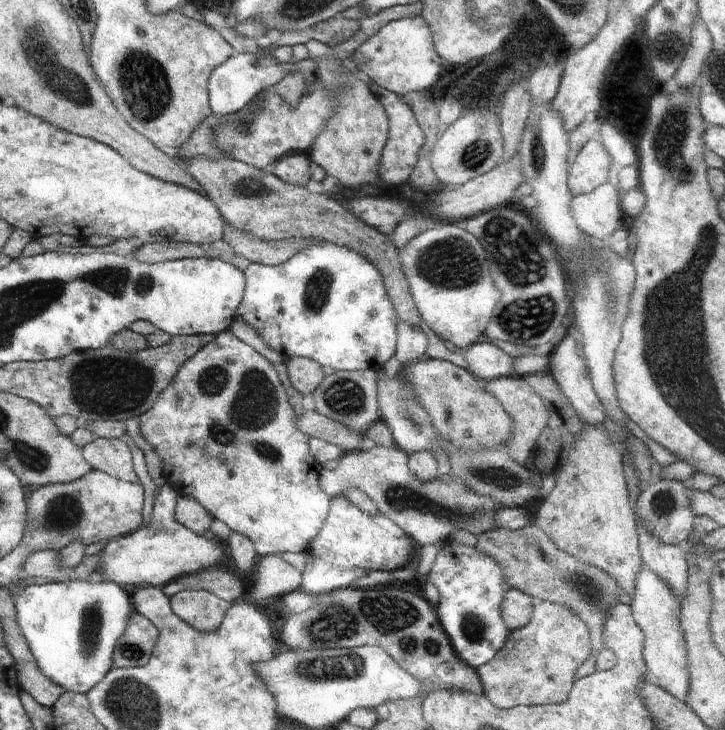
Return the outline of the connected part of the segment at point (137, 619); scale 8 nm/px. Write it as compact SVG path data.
M134 610L128 618L124 634L116 642L112 654L112 669L141 667L148 664L156 640L158 640L156 626Z

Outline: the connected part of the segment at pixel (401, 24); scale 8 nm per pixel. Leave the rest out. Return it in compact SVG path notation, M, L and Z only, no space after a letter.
M422 15L389 22L366 42L362 42L353 54L358 70L399 97L433 87L445 64L434 50L430 28Z

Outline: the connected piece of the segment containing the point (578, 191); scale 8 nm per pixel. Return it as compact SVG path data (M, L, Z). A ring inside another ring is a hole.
M589 140L568 169L568 188L573 195L590 194L613 180L615 167L604 144Z

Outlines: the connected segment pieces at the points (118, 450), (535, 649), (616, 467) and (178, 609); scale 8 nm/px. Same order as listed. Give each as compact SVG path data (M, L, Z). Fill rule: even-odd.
M100 438L82 447L84 460L94 470L100 470L126 482L140 482L132 464L130 447L123 439Z
M536 598L534 600L530 622L511 630L498 654L477 669L484 695L502 710L518 705L566 702L576 680L576 668L584 664L593 652L588 626L570 608Z
M604 423L594 426L583 424L580 436L574 440L574 448L570 450L566 463L557 474L554 488L532 512L532 525L538 526L542 532L548 534L548 538L556 544L556 548L574 556L578 562L600 568L620 586L621 590L626 590L627 594L632 596L636 574L640 572L643 560L639 551L635 512L630 508L628 496L623 473L623 456L616 440L608 434Z
M184 590L170 596L174 614L198 632L216 632L224 614L234 604L220 600L211 592Z

